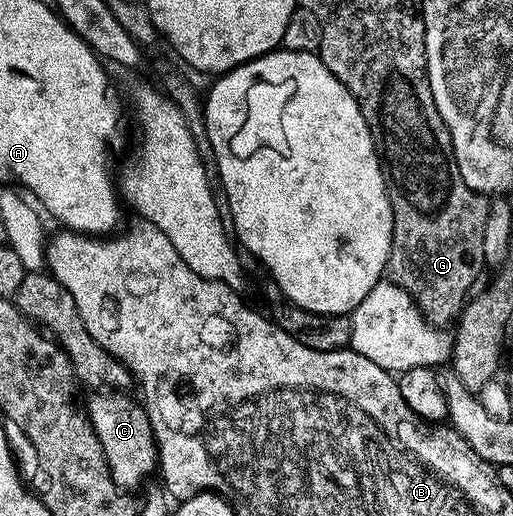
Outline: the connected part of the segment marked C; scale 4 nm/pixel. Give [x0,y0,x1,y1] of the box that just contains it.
[89,392,157,488]

